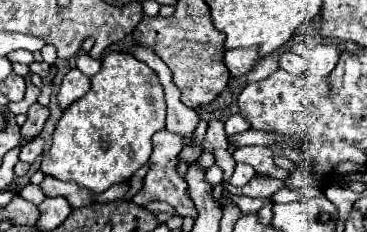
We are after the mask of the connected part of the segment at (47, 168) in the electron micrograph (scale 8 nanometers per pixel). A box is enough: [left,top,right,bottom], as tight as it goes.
[41,52,165,194]

